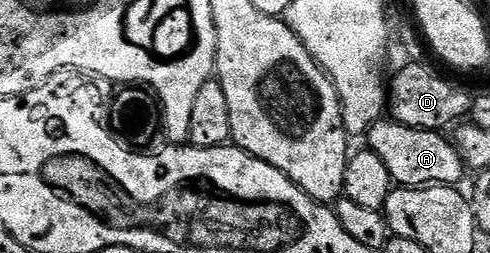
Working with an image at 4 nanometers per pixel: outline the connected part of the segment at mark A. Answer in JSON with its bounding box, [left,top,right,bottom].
[366,118,466,188]

